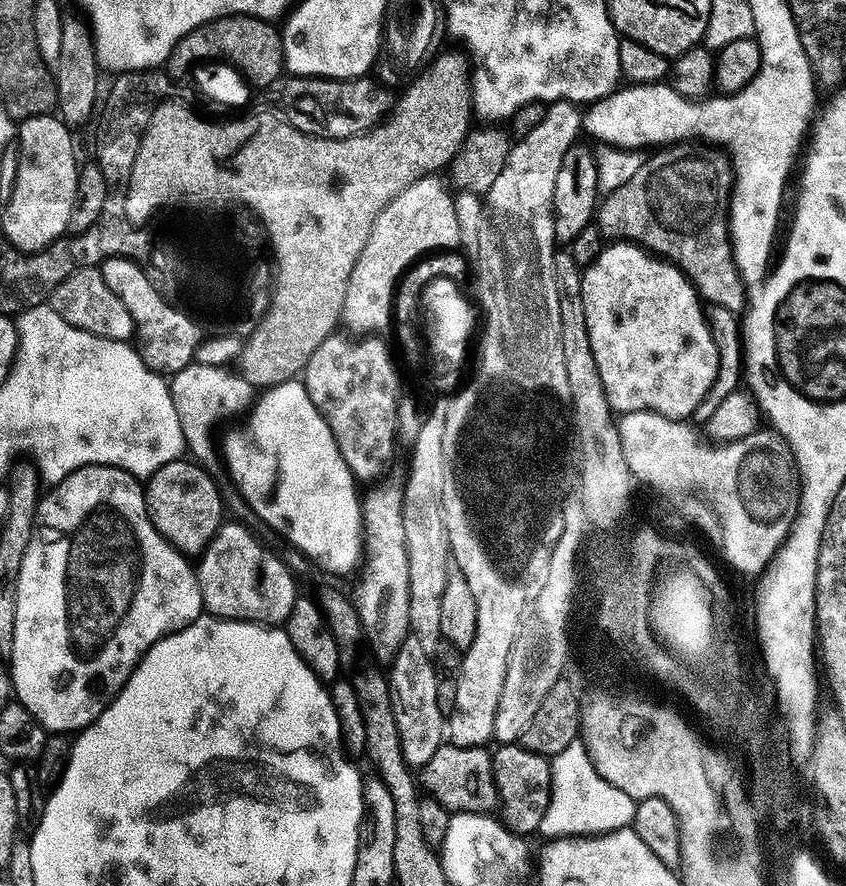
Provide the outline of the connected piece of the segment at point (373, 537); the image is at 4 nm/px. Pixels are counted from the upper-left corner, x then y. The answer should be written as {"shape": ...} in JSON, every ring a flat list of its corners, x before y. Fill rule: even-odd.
{"shape":[[401,483,383,484,373,487,363,499,365,562,352,597,377,663,388,666,397,656,402,642,411,635,411,574,403,515,405,489]]}

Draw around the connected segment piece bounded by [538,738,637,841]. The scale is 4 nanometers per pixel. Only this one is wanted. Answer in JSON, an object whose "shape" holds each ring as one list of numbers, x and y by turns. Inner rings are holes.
{"shape":[[577,739,572,745,562,750,552,761,552,797,550,798,549,809,542,820,539,835,544,835,545,841,561,840,567,836,604,836,608,832,620,832,623,828,632,828,635,822,637,801,630,798,630,794,622,794,618,786,610,786,602,774,594,766,590,758,588,748,584,745,583,739]]}

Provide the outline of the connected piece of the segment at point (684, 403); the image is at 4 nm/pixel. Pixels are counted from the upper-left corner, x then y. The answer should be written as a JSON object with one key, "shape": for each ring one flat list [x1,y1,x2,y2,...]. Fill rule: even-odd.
{"shape":[[627,242,609,243,609,248,589,266,584,272,584,281,580,284,578,299,586,302,586,326,614,326,614,352,622,352,622,368,608,368,606,374,602,374,602,384,606,390,606,396,610,402,613,413,623,414,626,412,653,412,662,414,671,420,691,421,692,415,697,415,702,406,702,398,710,394,710,386,718,378,718,346,712,337,712,331,708,325,708,312,706,311,705,301,699,292,696,291,696,285,689,280,687,273,676,267,675,264,669,264,667,260,651,253,647,248,638,244,629,244]]}

